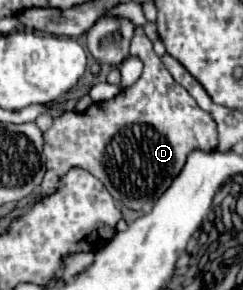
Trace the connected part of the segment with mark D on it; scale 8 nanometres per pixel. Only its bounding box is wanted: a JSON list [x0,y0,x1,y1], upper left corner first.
[40,26,218,210]

